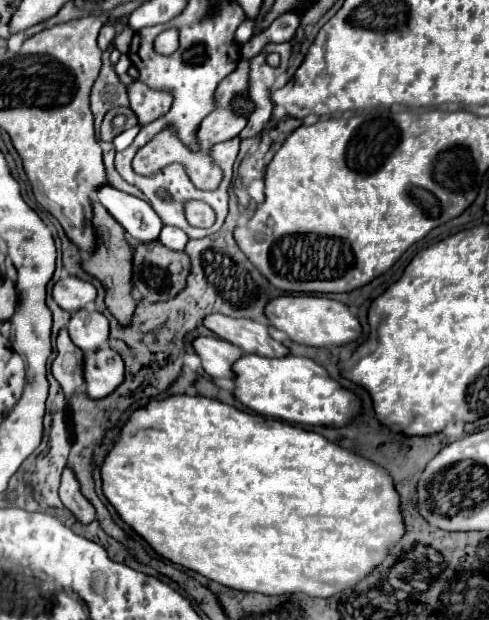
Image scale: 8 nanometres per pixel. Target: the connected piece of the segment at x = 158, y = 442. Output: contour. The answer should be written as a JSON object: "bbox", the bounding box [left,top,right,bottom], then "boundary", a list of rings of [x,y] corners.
{"bbox":[100,394,404,598],"boundary":[[[176,394],[166,396],[162,400],[154,398],[146,406],[134,410],[122,426],[114,446],[106,454],[100,474],[102,492],[108,498],[108,502],[116,508],[118,516],[150,544],[154,552],[158,552],[162,558],[174,564],[180,564],[214,582],[242,592],[260,592],[268,596],[304,592],[318,598],[328,598],[340,590],[346,590],[348,586],[356,586],[356,582],[362,580],[364,574],[368,574],[368,570],[372,570],[372,566],[380,562],[380,558],[384,558],[390,542],[400,540],[400,534],[404,532],[404,524],[400,522],[400,498],[396,494],[390,474],[384,468],[376,466],[374,462],[368,462],[362,456],[356,456],[354,452],[326,440],[316,432],[304,430],[302,426],[292,426],[266,416],[248,414],[200,394]]]}

